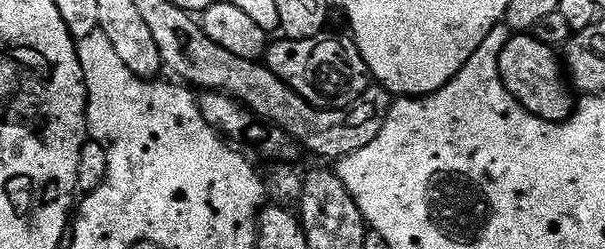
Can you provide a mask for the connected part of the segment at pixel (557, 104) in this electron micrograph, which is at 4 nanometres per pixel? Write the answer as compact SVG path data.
M517 33L503 49L497 67L501 70L505 88L513 94L515 101L519 101L519 105L523 105L523 109L548 123L562 123L564 119L572 117L575 110L574 92L567 82L562 60L554 48L543 45L532 34Z

